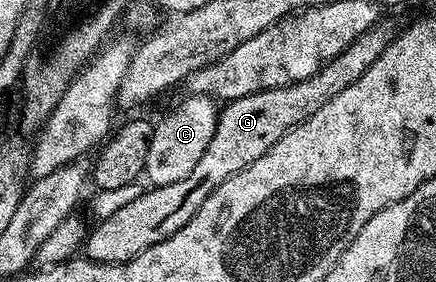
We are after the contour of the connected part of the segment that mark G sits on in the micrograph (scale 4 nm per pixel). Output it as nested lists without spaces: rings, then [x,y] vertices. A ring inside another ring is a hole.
[[[381,19],[310,78],[227,101],[219,111],[212,140],[208,142],[203,157],[196,162],[195,169],[188,177],[180,182],[148,188],[148,191],[132,197],[127,204],[120,205],[115,212],[108,213],[95,228],[93,225],[87,231],[84,241],[85,259],[94,260],[98,264],[123,264],[136,258],[156,242],[172,238],[172,234],[176,234],[176,230],[180,230],[180,226],[187,224],[192,214],[196,214],[196,210],[204,206],[204,198],[208,198],[221,182],[226,182],[232,174],[262,157],[284,134],[310,118],[325,103],[340,94],[340,91],[358,81],[365,70],[379,60],[380,54],[395,34],[393,22]]]

